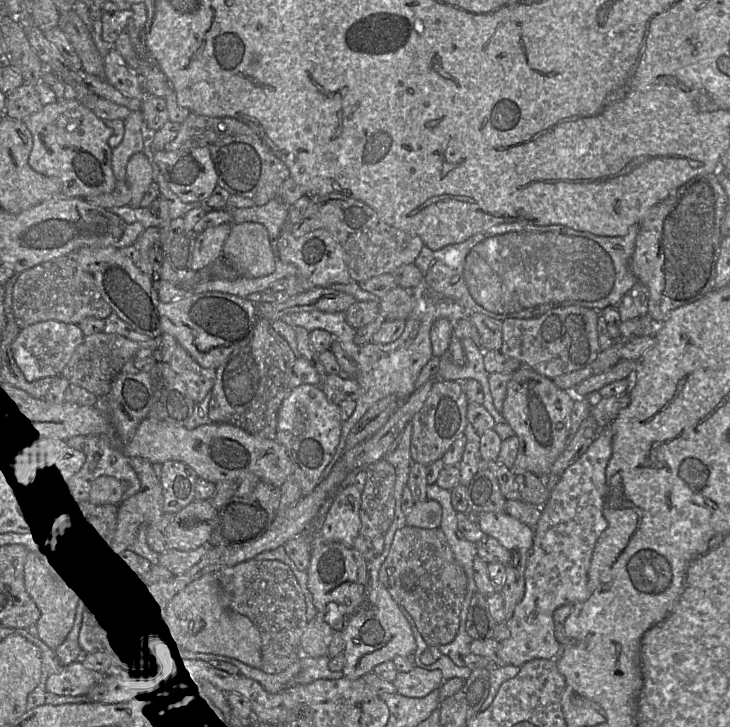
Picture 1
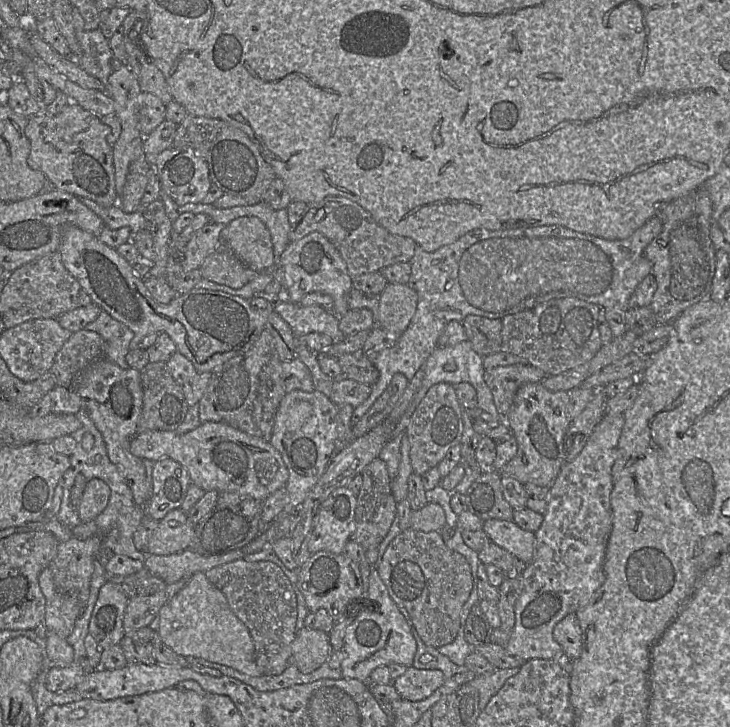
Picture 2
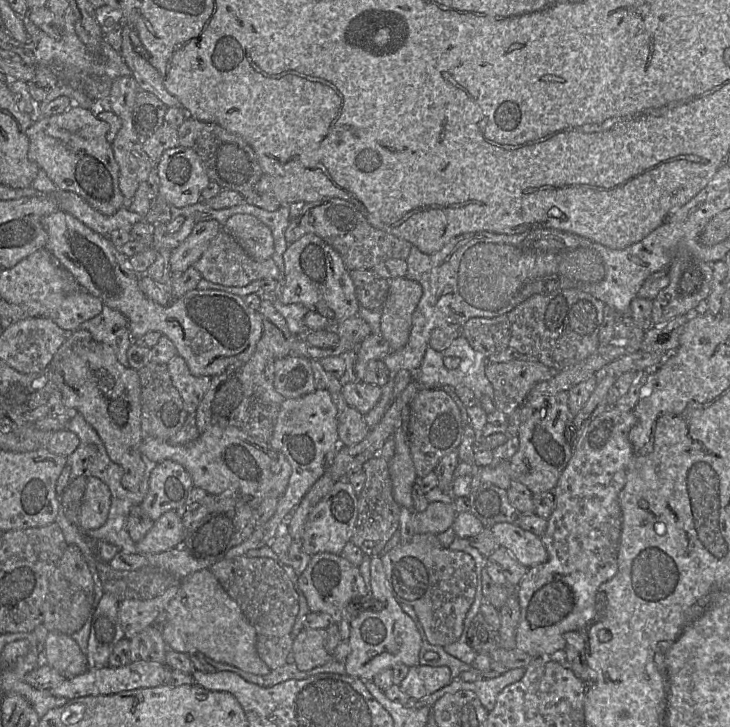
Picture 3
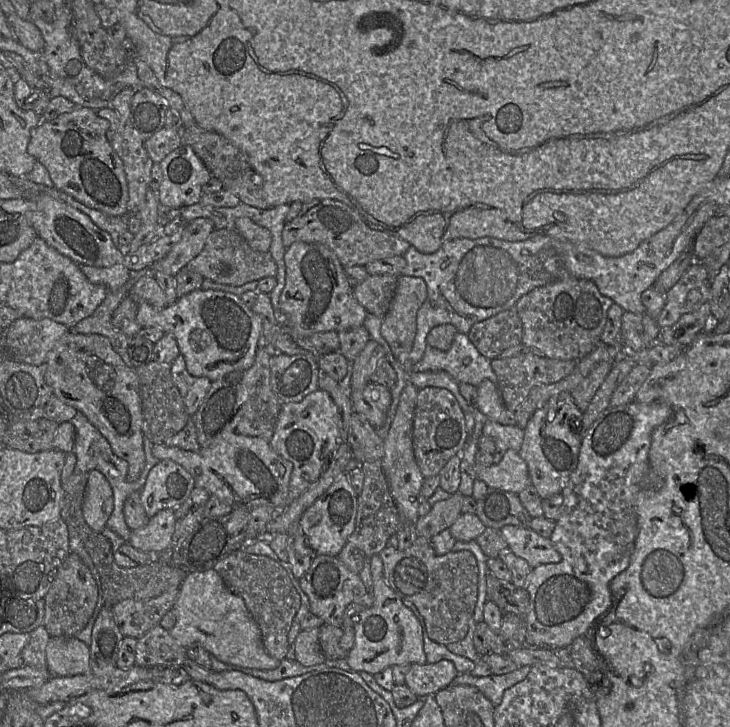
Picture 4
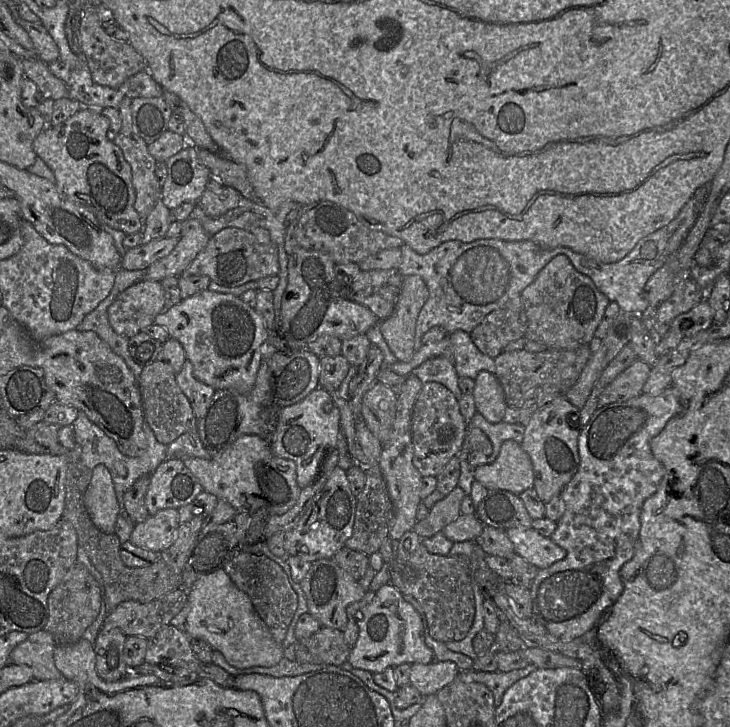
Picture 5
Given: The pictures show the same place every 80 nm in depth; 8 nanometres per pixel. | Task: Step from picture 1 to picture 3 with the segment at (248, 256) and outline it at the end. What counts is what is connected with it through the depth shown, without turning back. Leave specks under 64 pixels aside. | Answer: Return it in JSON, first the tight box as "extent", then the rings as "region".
{"extent":[222,214,272,261],"region":[[[250,214],[233,215],[222,229],[230,234],[252,259],[263,261],[272,258],[272,232],[256,217]]]}

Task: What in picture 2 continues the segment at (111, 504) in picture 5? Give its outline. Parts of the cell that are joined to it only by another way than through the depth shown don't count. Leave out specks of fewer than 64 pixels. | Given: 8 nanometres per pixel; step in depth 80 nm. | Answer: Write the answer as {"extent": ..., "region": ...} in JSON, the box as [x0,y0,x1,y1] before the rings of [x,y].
{"extent":[78,479,110,523],"region":[[[101,479],[87,481],[78,508],[79,519],[83,523],[94,520],[101,514],[110,498],[110,488]]]}

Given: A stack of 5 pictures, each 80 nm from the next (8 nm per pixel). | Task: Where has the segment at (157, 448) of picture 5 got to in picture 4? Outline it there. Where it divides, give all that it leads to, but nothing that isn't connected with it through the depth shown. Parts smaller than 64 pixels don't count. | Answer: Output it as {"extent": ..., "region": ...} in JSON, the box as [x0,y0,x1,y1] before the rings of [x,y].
{"extent":[70,412,159,543],"region":[[[77,412],[76,416],[70,422],[74,426],[76,432],[73,449],[73,452],[76,455],[74,473],[89,473],[91,470],[98,470],[105,476],[112,488],[114,499],[114,508],[106,523],[106,528],[120,536],[125,541],[125,543],[128,543],[131,530],[125,521],[123,513],[124,502],[131,493],[142,490],[150,470],[159,462],[159,460],[152,454],[152,447],[154,444],[148,438],[143,436],[143,446],[145,453],[144,469],[136,481],[127,482],[126,475],[128,463],[113,453],[107,439],[88,421],[88,419],[81,412]]]}

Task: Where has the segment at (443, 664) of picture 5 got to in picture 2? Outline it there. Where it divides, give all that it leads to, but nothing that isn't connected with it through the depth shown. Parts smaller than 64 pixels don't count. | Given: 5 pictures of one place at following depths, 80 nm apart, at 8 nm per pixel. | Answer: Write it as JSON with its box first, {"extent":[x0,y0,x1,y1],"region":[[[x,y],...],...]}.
{"extent":[392,667,446,702],"region":[[[407,667],[404,674],[392,681],[401,699],[412,702],[429,697],[435,690],[444,685],[446,678],[438,669],[417,669]]]}

